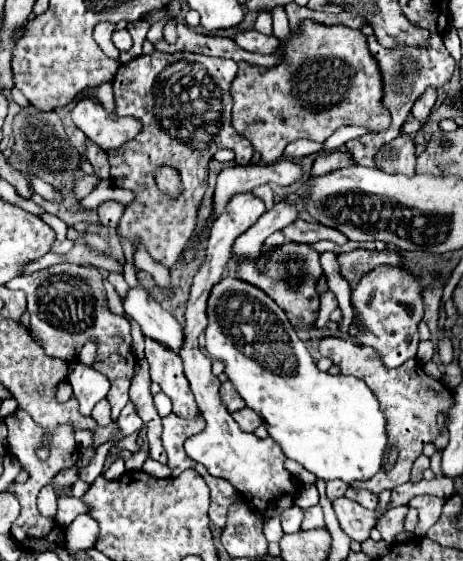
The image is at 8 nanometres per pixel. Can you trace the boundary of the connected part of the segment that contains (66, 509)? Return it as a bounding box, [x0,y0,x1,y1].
[56,496,88,526]

